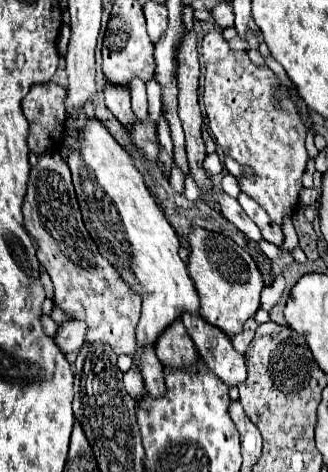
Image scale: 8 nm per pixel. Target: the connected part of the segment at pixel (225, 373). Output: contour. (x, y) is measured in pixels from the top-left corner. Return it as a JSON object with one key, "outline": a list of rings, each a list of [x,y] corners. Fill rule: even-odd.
{"outline":[[[181,313],[181,321],[191,335],[199,357],[225,385],[235,387],[247,379],[245,359],[233,349],[231,339],[225,333],[209,325],[197,313]]]}

